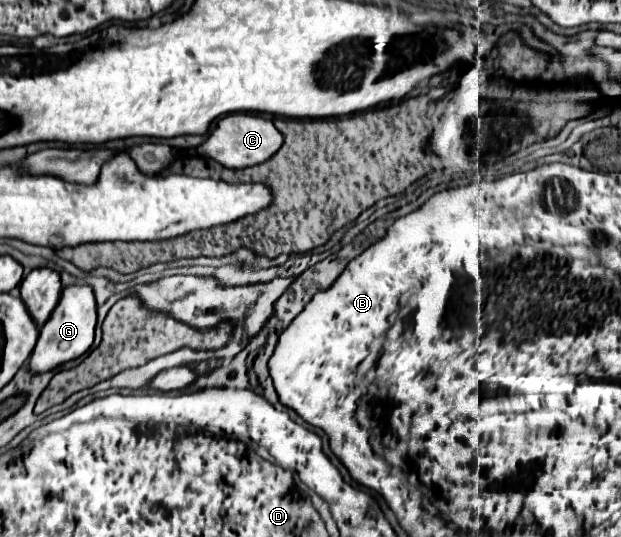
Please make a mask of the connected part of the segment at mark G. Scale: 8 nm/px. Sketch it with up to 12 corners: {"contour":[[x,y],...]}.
{"contour":[[66,286],[30,370],[82,356],[98,322],[92,286]]}

